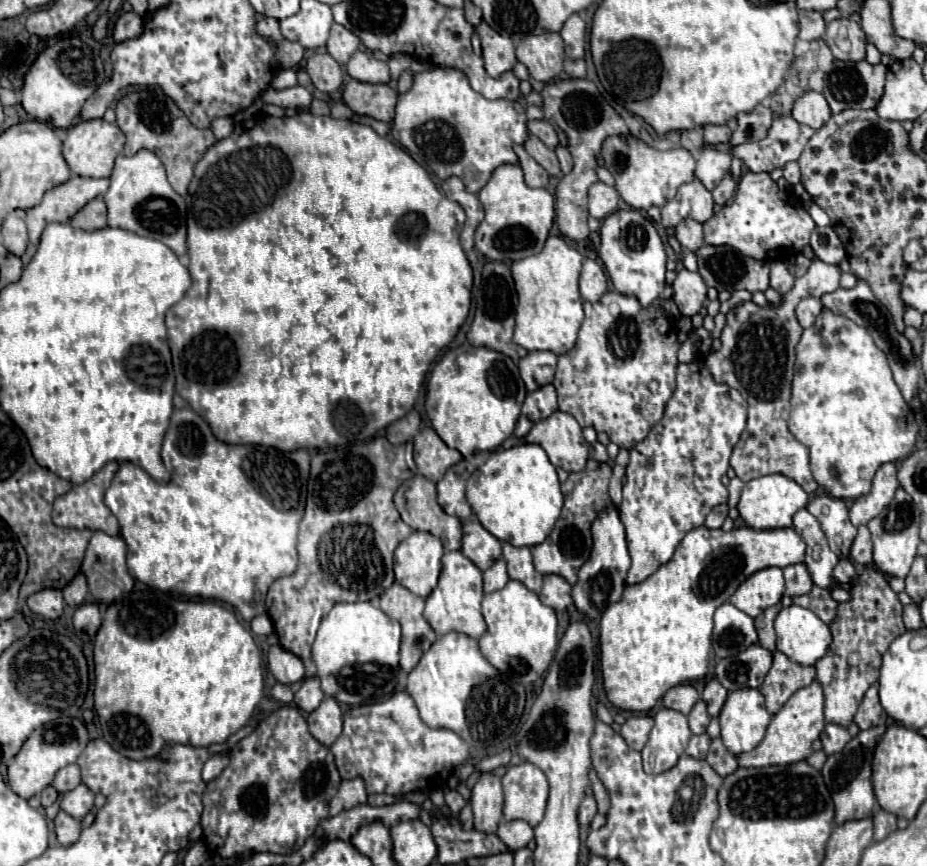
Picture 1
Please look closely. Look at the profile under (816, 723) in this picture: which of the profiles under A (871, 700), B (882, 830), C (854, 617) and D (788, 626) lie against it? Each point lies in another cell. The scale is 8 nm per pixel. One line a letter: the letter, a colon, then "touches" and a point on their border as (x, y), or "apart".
A: apart
B: apart
C: touches (823, 699)
D: apart

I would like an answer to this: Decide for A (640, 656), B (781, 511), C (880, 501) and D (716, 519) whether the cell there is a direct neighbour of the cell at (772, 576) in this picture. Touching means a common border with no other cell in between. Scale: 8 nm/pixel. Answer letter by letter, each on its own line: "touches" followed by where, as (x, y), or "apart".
A: touches (750, 576)
B: apart
C: apart
D: apart

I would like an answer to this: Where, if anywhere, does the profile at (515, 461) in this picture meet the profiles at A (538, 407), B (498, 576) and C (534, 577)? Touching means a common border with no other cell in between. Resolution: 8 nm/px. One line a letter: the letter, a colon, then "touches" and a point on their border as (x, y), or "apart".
A: apart
B: apart
C: touches (514, 545)

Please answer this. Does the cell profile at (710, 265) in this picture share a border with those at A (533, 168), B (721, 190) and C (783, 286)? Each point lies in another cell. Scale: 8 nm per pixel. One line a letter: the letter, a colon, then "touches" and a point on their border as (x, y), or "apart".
A: apart
B: apart
C: touches (769, 275)

